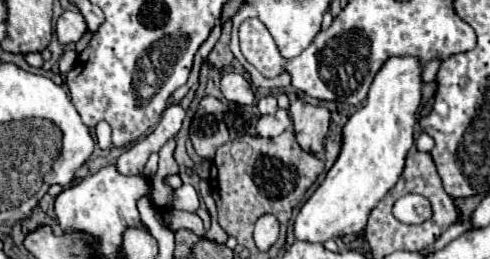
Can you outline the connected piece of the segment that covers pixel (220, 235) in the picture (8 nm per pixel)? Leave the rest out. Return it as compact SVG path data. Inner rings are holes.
M210 209L210 215L212 215L212 227L208 229L206 237L208 237L210 241L216 241L216 243L226 243L228 235L226 235L226 231L224 231L224 229L218 225L218 221L216 221L216 209Z

